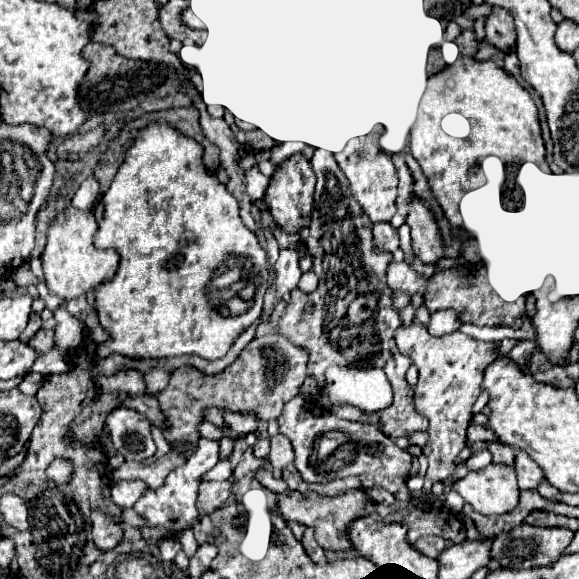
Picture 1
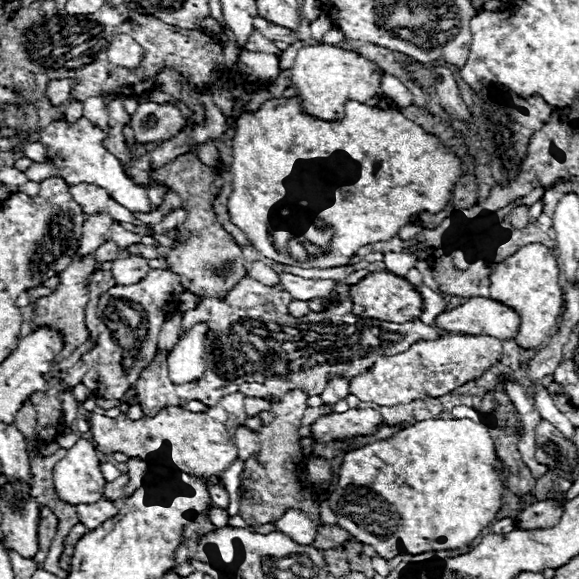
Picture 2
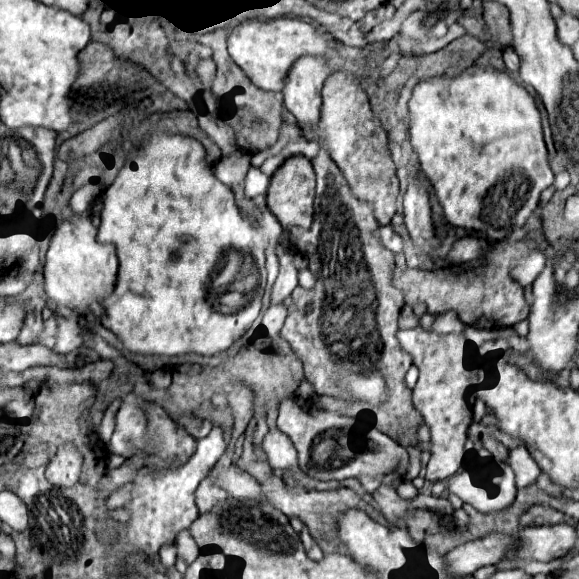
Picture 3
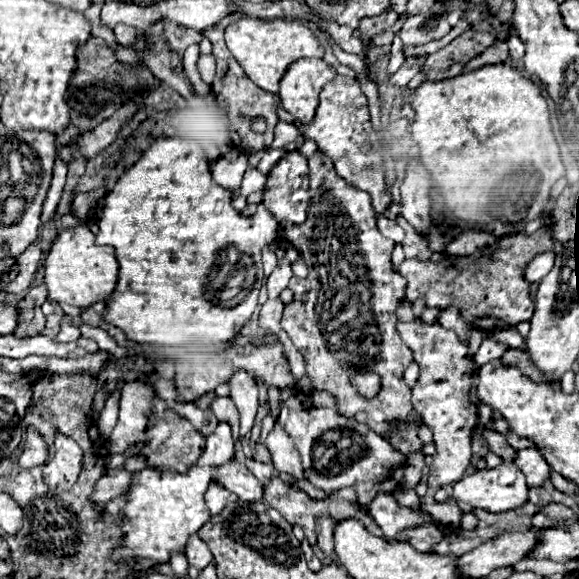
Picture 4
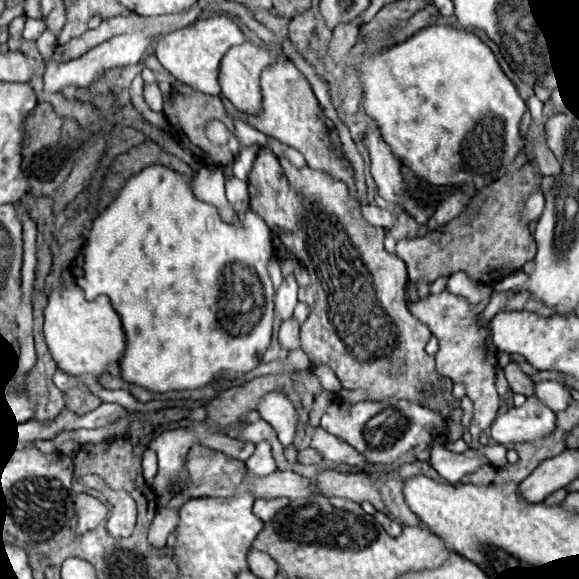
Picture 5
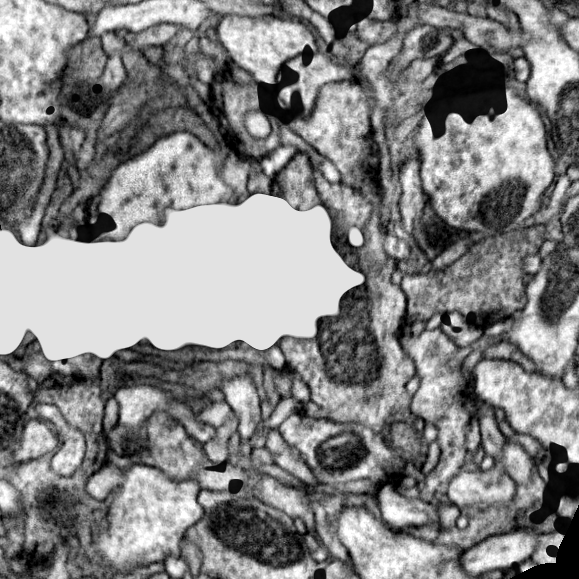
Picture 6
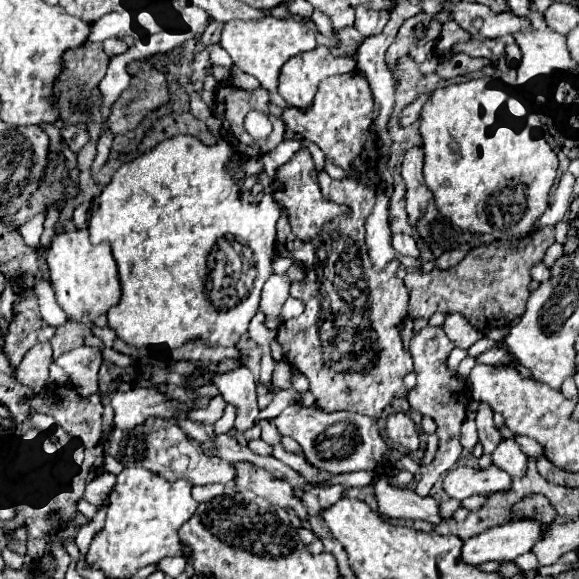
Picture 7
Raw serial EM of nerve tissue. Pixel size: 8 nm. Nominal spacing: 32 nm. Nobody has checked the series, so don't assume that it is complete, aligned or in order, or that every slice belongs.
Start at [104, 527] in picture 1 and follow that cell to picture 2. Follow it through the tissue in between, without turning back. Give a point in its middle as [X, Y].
[58, 91]

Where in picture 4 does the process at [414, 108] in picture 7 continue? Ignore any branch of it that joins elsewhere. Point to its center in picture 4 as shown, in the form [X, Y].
[399, 128]

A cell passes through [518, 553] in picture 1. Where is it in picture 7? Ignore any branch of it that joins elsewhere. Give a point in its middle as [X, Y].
[560, 538]

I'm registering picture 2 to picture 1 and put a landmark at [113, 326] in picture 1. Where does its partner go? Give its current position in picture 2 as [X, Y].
[264, 111]

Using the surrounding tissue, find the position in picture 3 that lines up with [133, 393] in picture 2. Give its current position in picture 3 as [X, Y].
[403, 439]

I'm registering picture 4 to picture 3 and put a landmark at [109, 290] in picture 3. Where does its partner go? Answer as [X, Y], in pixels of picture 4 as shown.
[109, 288]

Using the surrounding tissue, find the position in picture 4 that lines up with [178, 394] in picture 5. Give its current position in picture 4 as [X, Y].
[153, 345]

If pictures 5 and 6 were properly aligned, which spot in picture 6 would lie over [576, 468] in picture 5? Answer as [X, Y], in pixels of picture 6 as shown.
[519, 554]

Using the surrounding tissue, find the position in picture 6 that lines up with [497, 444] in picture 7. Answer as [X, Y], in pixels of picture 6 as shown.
[500, 445]

